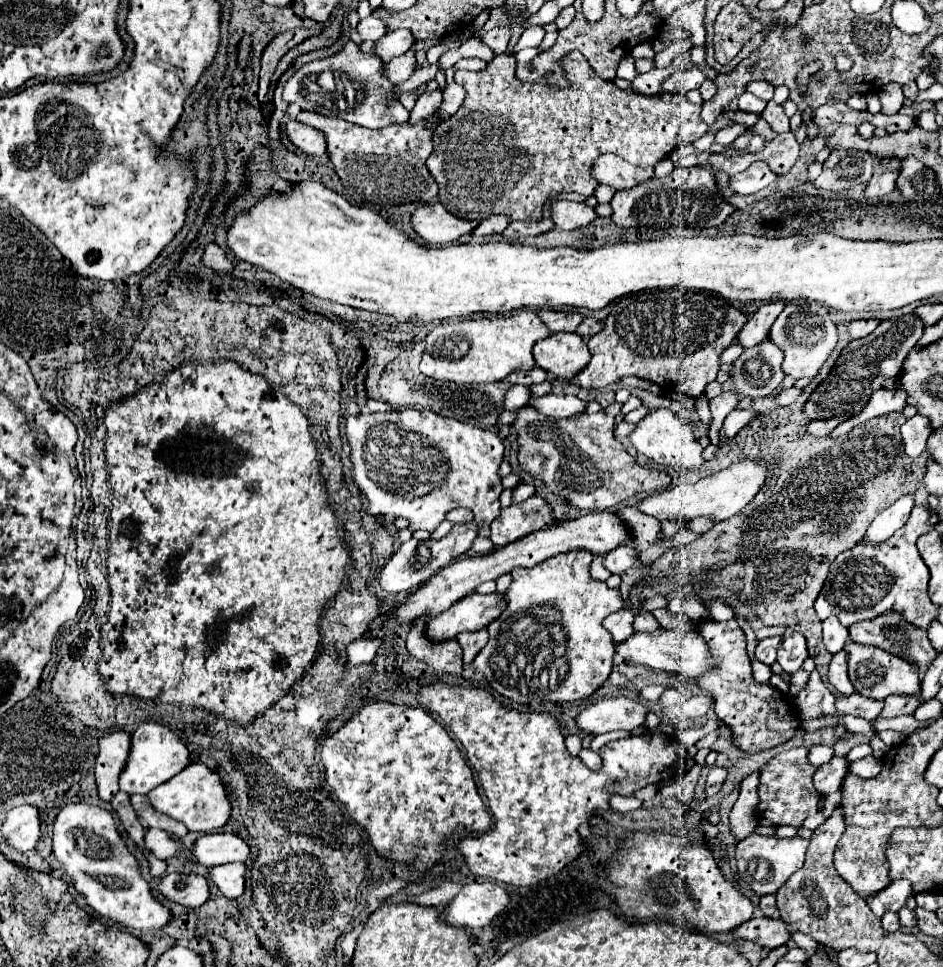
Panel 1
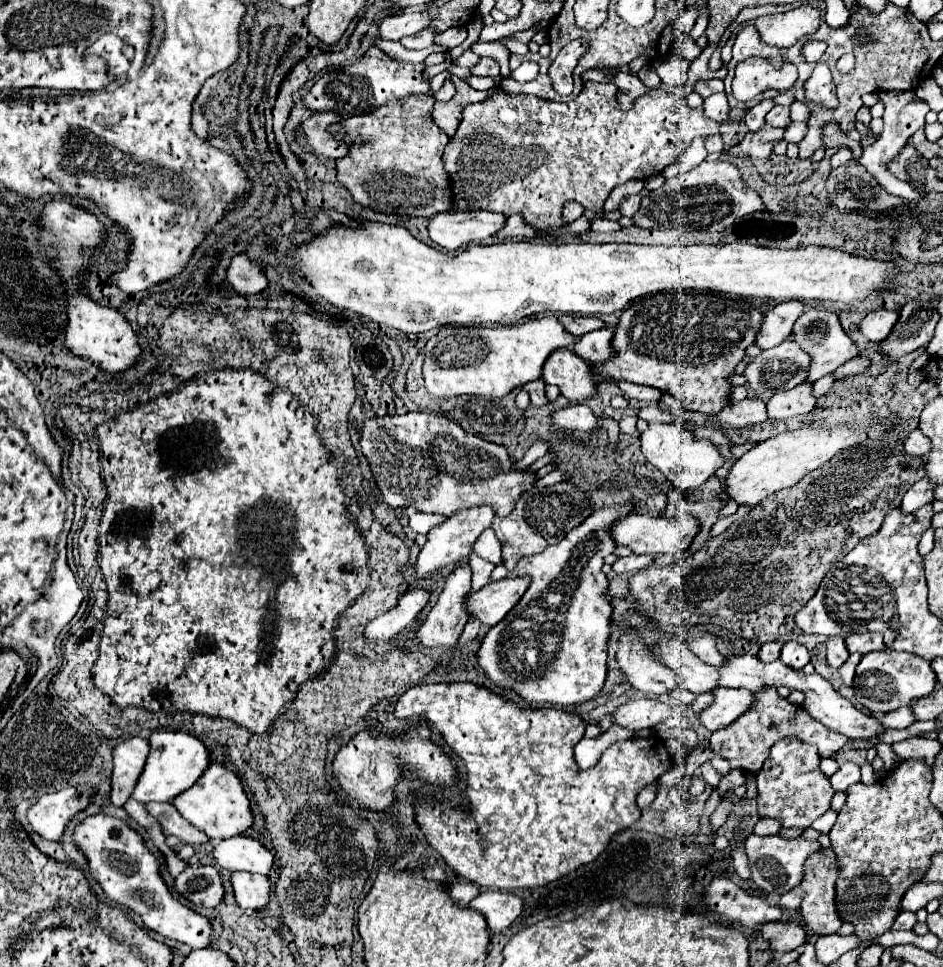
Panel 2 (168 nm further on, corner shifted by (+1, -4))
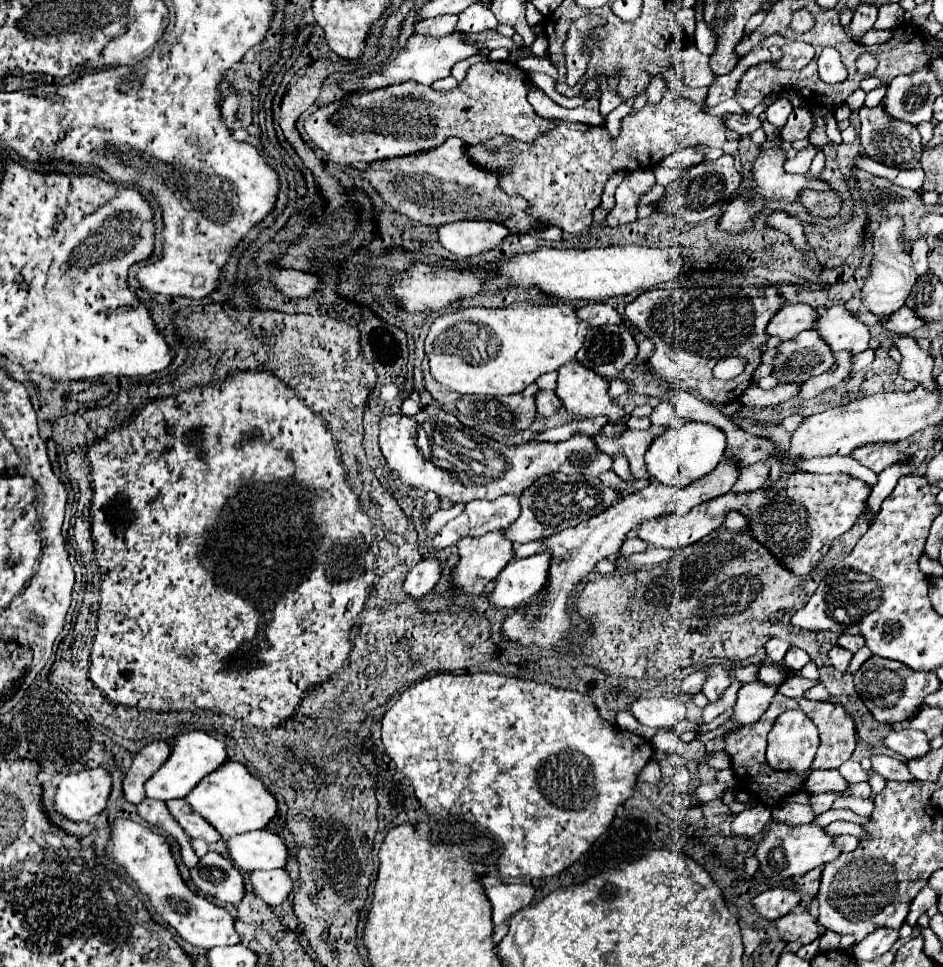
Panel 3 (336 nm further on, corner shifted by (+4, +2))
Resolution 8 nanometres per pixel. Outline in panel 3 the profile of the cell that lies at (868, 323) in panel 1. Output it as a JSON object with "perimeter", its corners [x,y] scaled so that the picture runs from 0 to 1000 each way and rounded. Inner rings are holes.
{"perimeter":[[[958,315],[955,320],[947,322],[943,330],[932,330],[932,336],[945,344],[964,344],[972,338],[979,338],[981,334],[975,332],[975,328],[970,328],[970,324],[962,315]]]}

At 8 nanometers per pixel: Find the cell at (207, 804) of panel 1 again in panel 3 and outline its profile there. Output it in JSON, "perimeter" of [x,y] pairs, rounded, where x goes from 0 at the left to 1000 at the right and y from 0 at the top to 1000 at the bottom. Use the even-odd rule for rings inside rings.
{"perimeter":[[[245,785],[215,804],[215,808],[211,808],[211,812],[196,824],[196,828],[207,841],[217,845],[234,861],[236,868],[249,861],[279,857],[294,841],[294,828],[283,818],[283,814],[270,806],[260,791]]]}

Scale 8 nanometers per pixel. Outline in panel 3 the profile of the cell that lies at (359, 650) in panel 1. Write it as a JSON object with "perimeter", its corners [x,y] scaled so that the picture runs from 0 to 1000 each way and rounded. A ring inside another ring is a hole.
{"perimeter":[[[449,578],[444,580],[429,597],[427,611],[438,617],[453,615],[468,597],[468,582],[461,578]]]}

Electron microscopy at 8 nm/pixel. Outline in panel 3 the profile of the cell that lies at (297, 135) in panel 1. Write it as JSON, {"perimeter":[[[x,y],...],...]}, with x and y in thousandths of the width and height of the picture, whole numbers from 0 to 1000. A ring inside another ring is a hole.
{"perimeter":[[[510,63],[497,69],[493,84],[476,96],[459,94],[440,84],[389,94],[383,100],[338,111],[323,123],[323,135],[351,166],[362,171],[436,160],[446,154],[459,154],[478,140],[489,142],[495,150],[516,146],[531,138],[565,146],[572,138],[584,133],[584,127],[565,115],[559,104],[559,94],[557,75],[546,67],[538,63]]]}

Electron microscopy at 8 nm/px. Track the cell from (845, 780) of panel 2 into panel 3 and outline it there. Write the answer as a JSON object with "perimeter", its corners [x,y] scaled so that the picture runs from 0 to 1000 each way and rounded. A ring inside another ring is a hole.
{"perimeter":[[[898,787],[890,793],[890,799],[892,804],[898,808],[898,810],[911,810],[911,808],[917,808],[919,806],[919,797],[907,789],[907,787]]]}

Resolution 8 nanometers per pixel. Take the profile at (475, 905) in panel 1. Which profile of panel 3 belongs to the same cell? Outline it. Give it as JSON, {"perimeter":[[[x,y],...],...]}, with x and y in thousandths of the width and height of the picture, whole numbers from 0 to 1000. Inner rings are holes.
{"perimeter":[[[531,913],[525,917],[519,917],[514,921],[521,940],[523,940],[523,954],[525,959],[538,952],[542,946],[559,938],[567,926],[567,919],[563,915],[555,913]]]}

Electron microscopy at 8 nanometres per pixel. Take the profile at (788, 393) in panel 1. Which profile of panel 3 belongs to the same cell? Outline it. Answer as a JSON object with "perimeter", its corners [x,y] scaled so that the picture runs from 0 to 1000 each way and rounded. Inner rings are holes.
{"perimeter":[[[920,360],[916,364],[907,366],[903,369],[903,382],[902,386],[912,384],[924,376],[928,370],[928,362]]]}

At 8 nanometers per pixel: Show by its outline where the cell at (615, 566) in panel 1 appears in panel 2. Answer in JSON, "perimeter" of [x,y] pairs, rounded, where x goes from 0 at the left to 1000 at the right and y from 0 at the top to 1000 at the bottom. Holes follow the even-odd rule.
{"perimeter":[[[666,574],[666,576],[660,576],[655,578],[649,588],[660,595],[660,593],[672,593],[672,590],[679,590],[679,588],[685,588],[694,582],[694,576],[691,574]]]}

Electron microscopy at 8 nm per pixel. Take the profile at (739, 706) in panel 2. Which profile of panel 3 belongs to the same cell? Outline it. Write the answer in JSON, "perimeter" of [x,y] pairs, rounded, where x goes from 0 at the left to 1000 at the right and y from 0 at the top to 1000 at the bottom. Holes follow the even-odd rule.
{"perimeter":[[[788,706],[786,713],[782,715],[782,725],[779,725],[779,735],[773,741],[779,748],[801,748],[818,727],[818,721],[822,719],[824,713],[813,713],[813,708],[801,706]]]}

